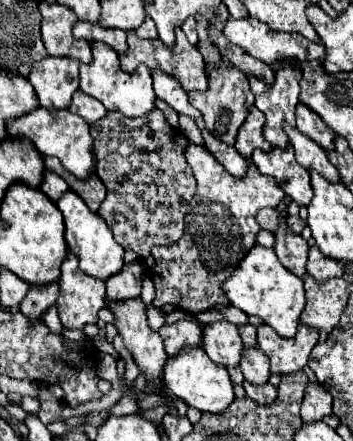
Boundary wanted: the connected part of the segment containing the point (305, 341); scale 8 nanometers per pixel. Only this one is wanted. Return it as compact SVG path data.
M268 324L258 326L258 348L270 358L274 374L292 374L306 366L310 350L318 342L318 330L300 324L294 338L280 338Z

